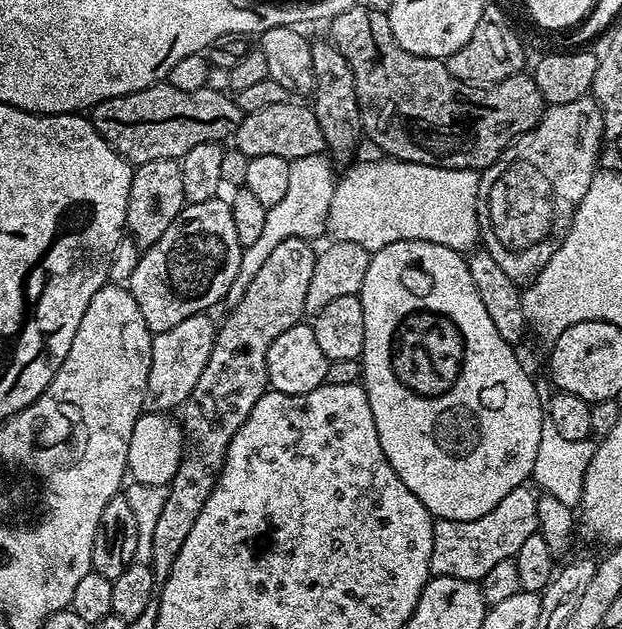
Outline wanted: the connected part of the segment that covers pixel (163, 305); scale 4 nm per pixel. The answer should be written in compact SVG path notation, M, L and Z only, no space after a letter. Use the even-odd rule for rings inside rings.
M226 200L184 204L177 219L169 223L169 231L165 231L157 243L142 250L143 258L131 273L131 294L137 299L152 334L169 331L169 327L177 327L181 319L207 313L218 301L220 304L233 279L237 279L244 248L237 239L233 211Z

